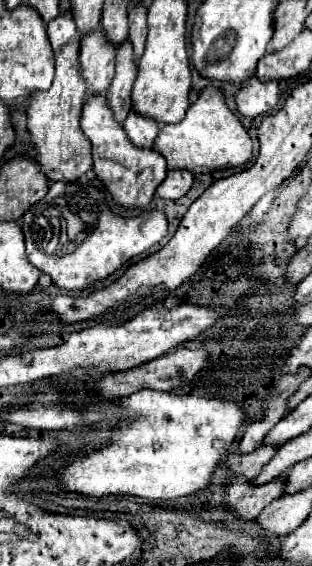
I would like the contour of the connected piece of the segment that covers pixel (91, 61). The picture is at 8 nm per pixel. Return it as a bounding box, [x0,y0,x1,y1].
[80,29,116,97]

